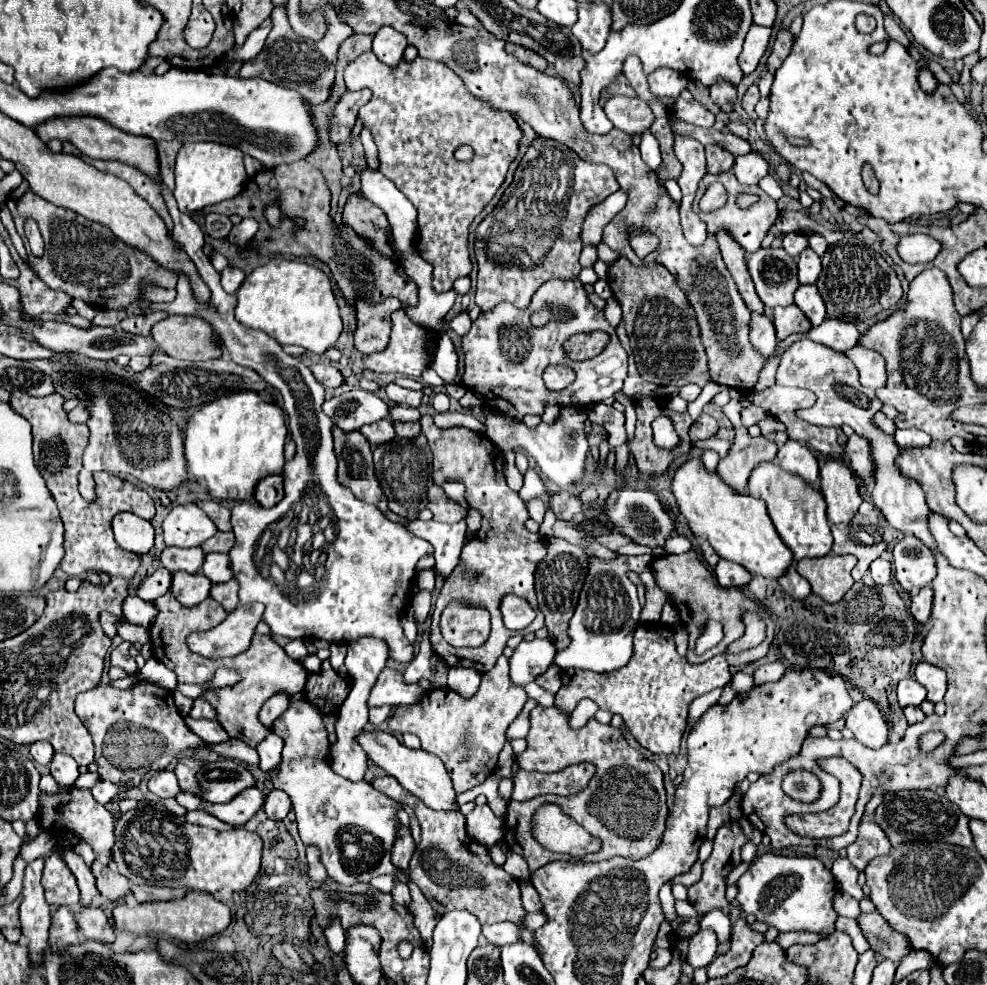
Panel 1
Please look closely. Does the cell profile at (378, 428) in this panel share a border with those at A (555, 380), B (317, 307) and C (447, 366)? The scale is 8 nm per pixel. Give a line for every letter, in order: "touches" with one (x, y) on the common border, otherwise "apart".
A: apart
B: apart
C: apart

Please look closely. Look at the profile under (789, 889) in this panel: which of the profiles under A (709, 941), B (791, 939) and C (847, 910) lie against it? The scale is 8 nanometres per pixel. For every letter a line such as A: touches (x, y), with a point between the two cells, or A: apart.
A: apart
B: touches (801, 931)
C: touches (834, 904)

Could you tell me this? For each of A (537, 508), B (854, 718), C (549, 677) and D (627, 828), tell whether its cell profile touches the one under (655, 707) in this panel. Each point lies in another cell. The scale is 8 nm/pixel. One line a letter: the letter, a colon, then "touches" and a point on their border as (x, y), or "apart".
A: apart
B: apart
C: touches (561, 682)
D: touches (562, 708)

